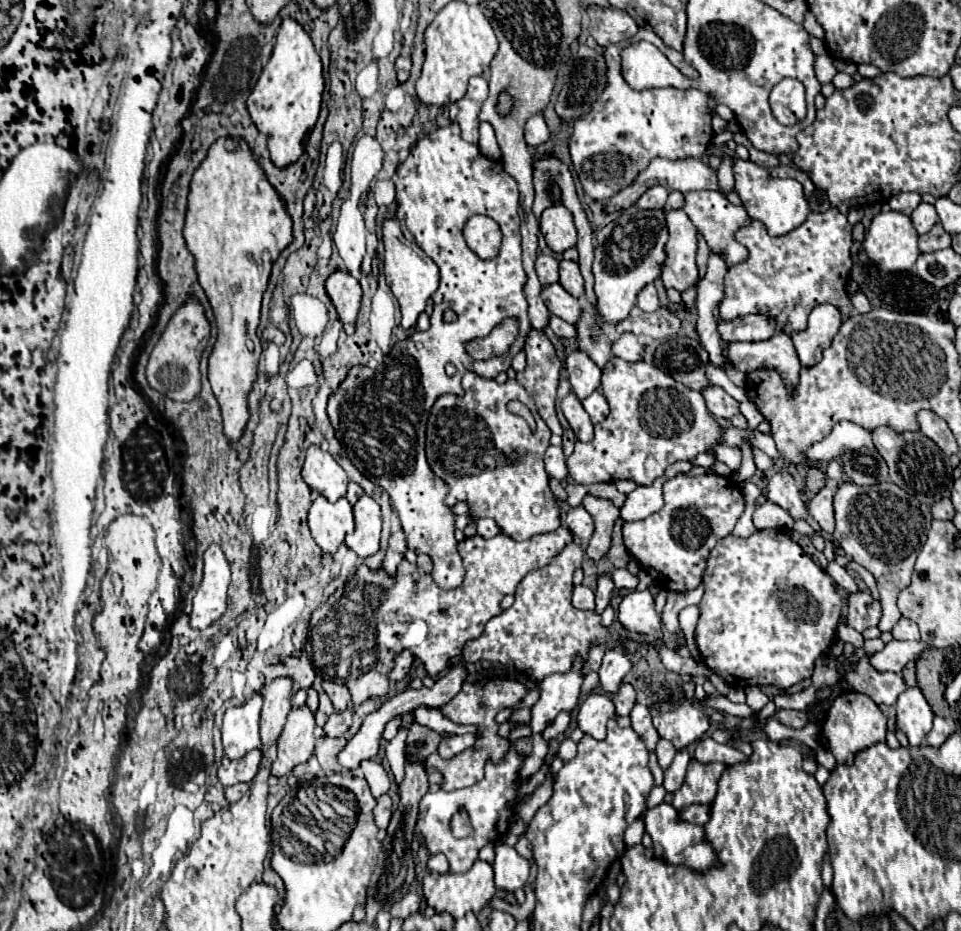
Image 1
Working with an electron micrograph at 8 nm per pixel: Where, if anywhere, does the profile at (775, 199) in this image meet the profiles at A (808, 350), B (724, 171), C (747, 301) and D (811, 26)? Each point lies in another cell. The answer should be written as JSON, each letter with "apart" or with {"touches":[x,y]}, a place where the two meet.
{"A":"apart","B":{"touches":[733,176]},"C":{"touches":[781,234]},"D":"apart"}

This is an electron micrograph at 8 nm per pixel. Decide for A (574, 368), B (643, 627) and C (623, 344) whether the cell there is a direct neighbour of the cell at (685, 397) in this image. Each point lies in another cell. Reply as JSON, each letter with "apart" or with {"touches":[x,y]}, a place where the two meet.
{"A":{"touches":[601,377]},"B":"apart","C":{"touches":[627,360]}}

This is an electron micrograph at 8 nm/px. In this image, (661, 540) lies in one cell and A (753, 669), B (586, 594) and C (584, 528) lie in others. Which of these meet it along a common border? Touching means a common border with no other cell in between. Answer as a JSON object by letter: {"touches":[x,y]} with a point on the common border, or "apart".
{"A":{"touches":[709,554]},"B":"apart","C":"apart"}

